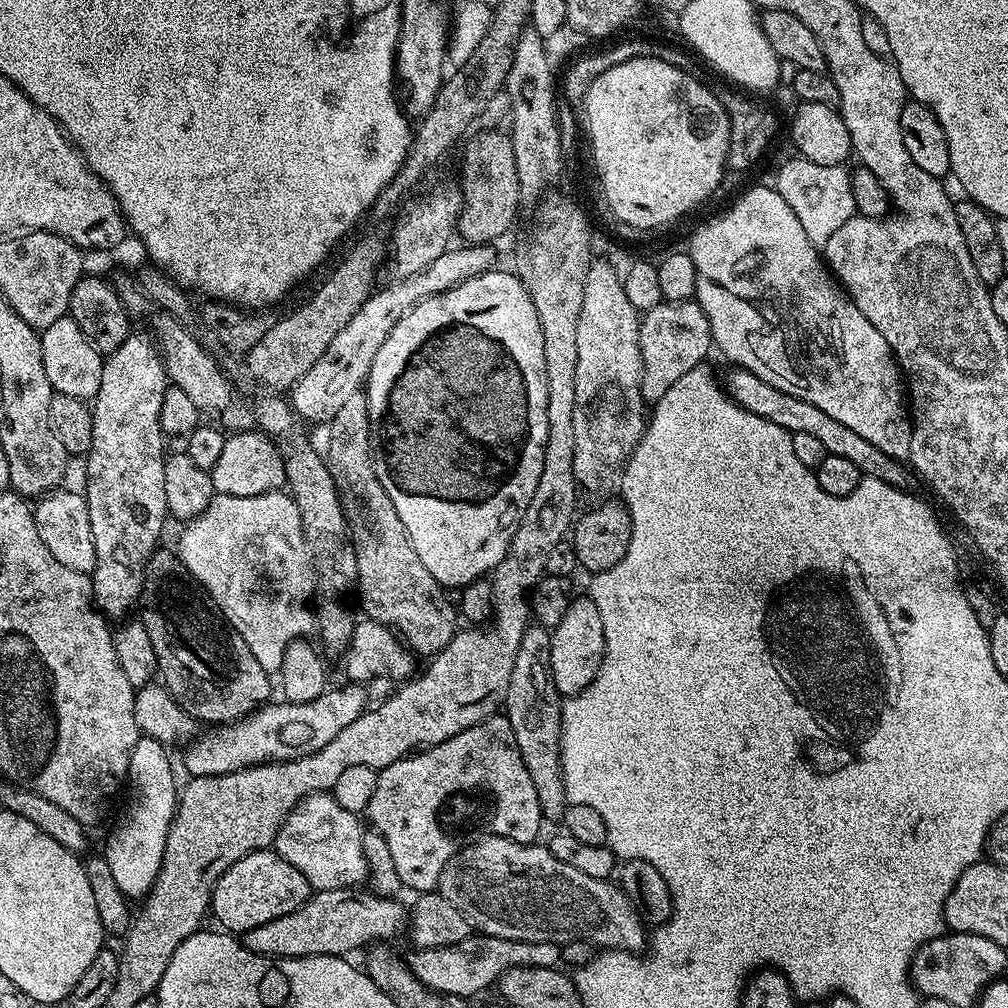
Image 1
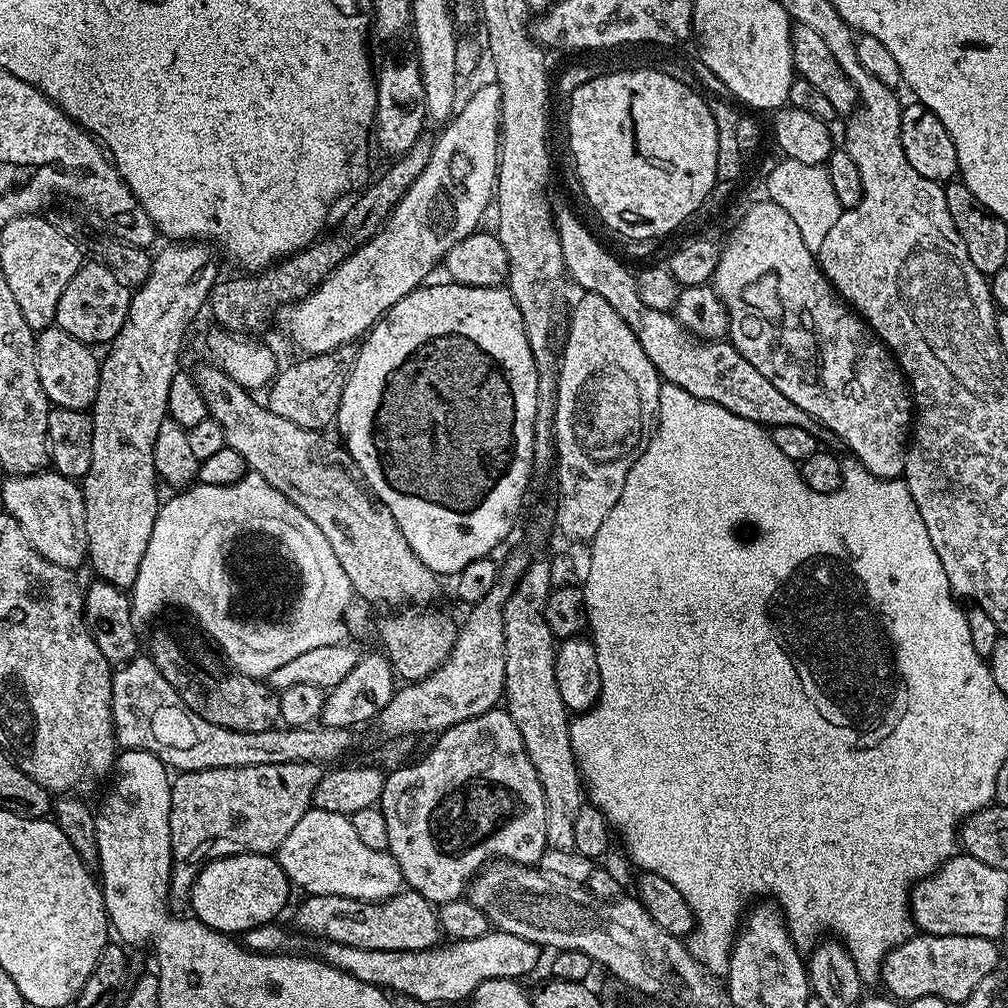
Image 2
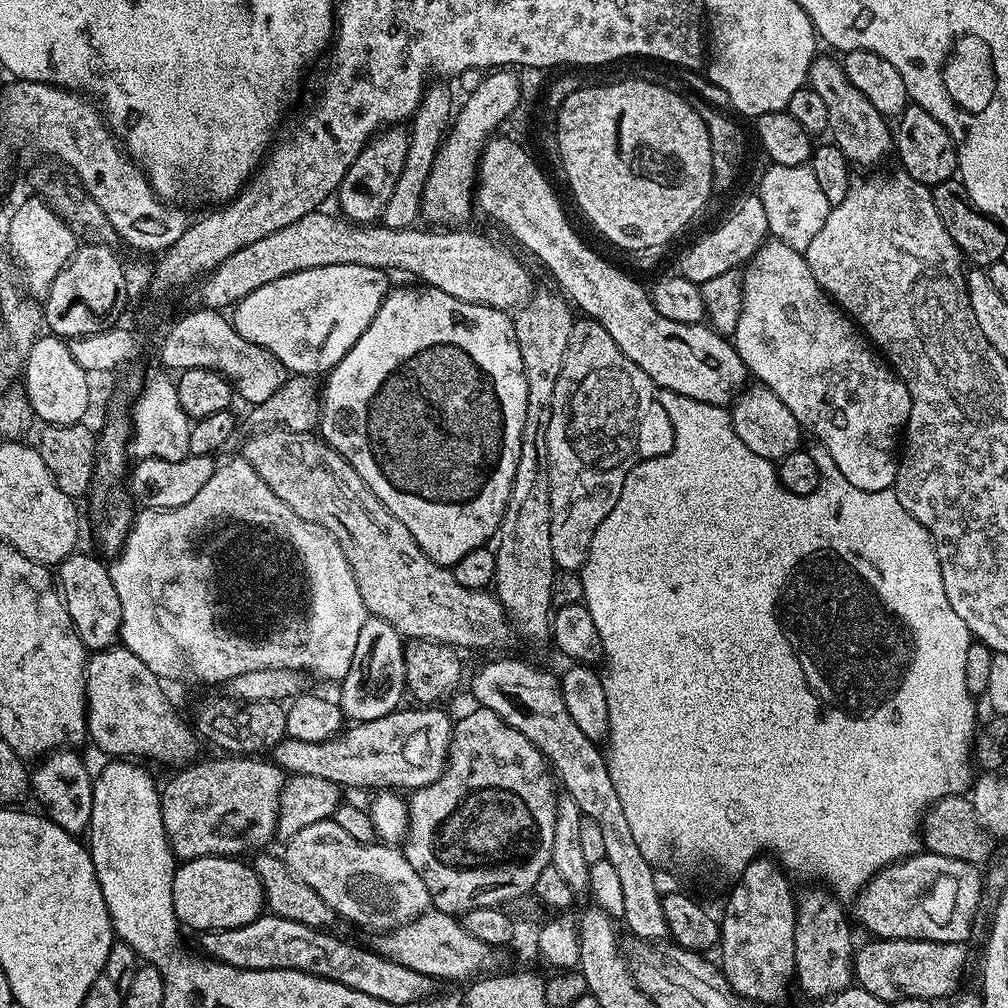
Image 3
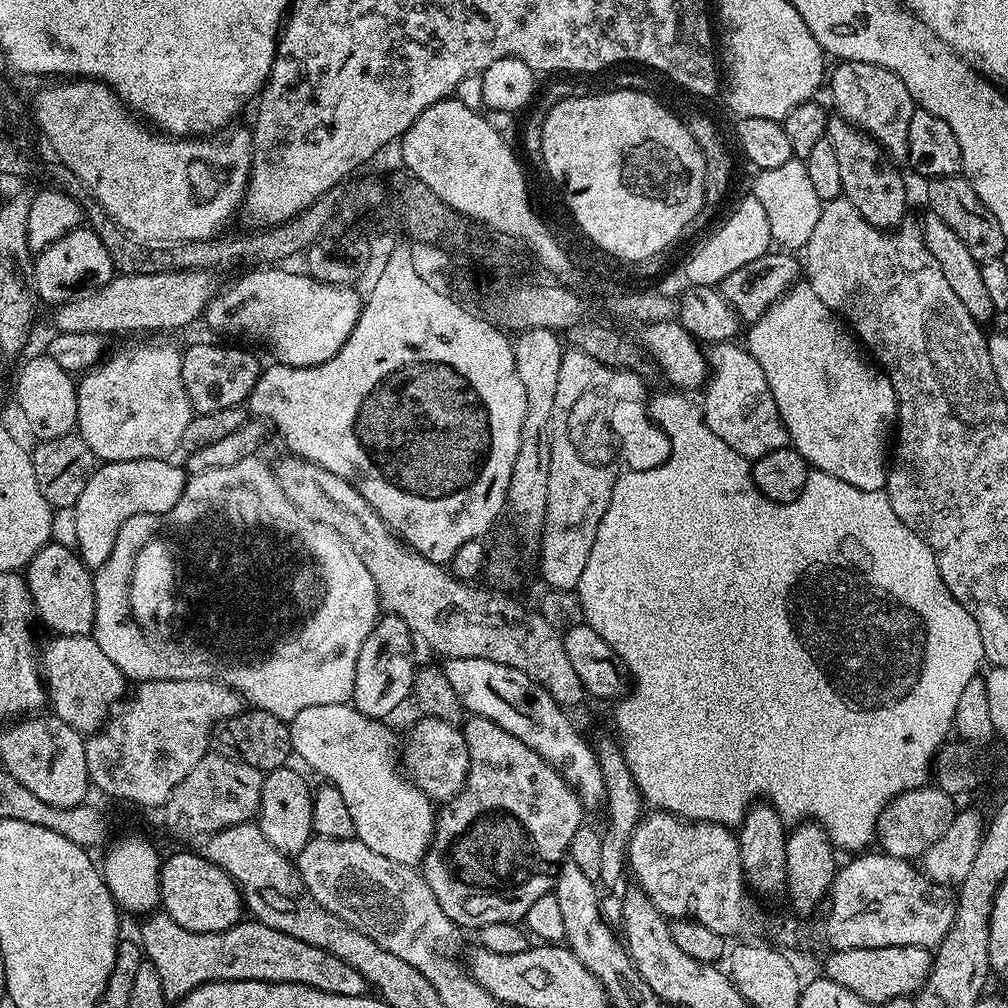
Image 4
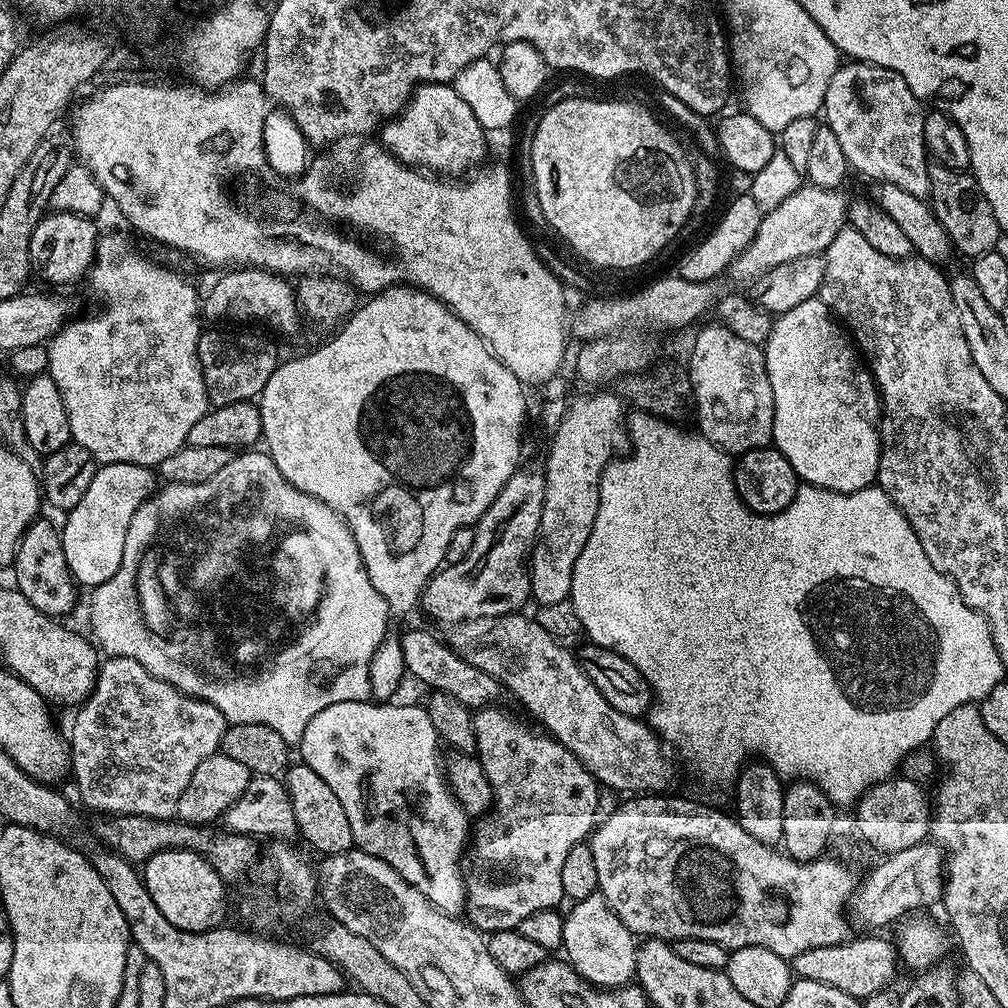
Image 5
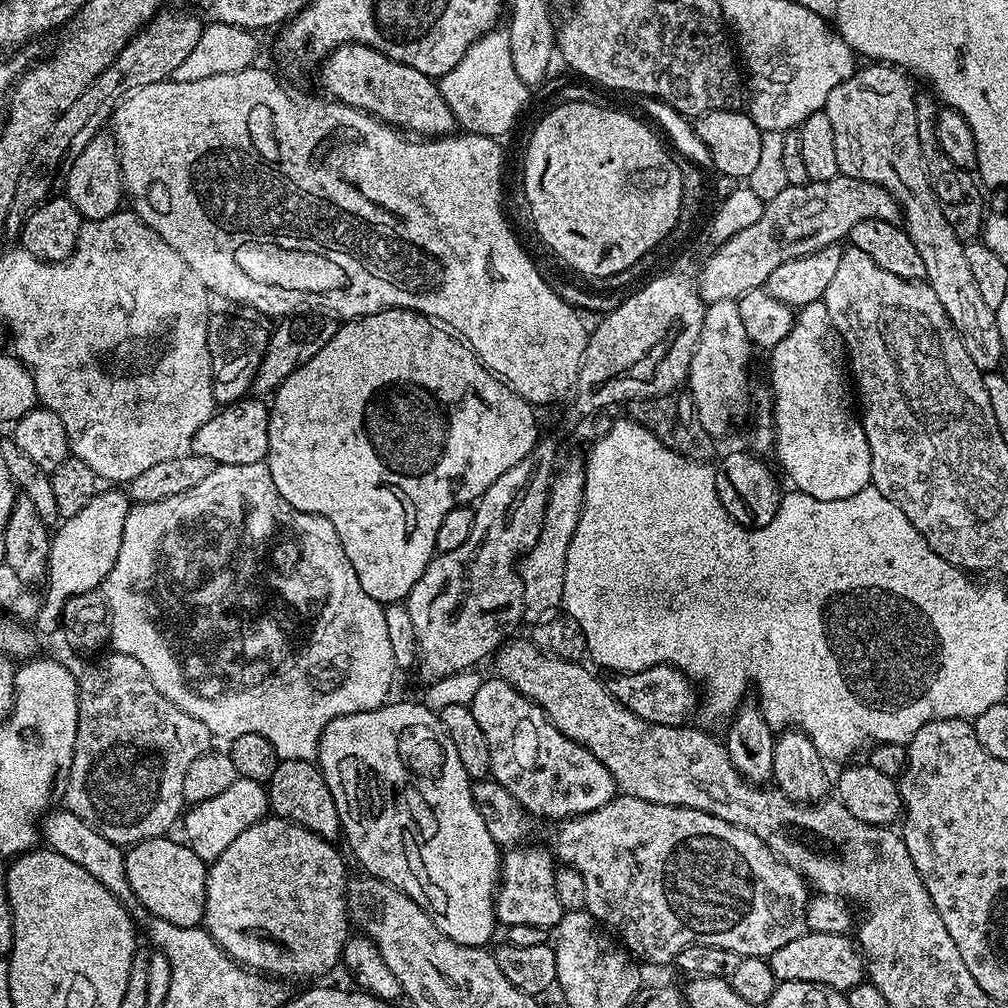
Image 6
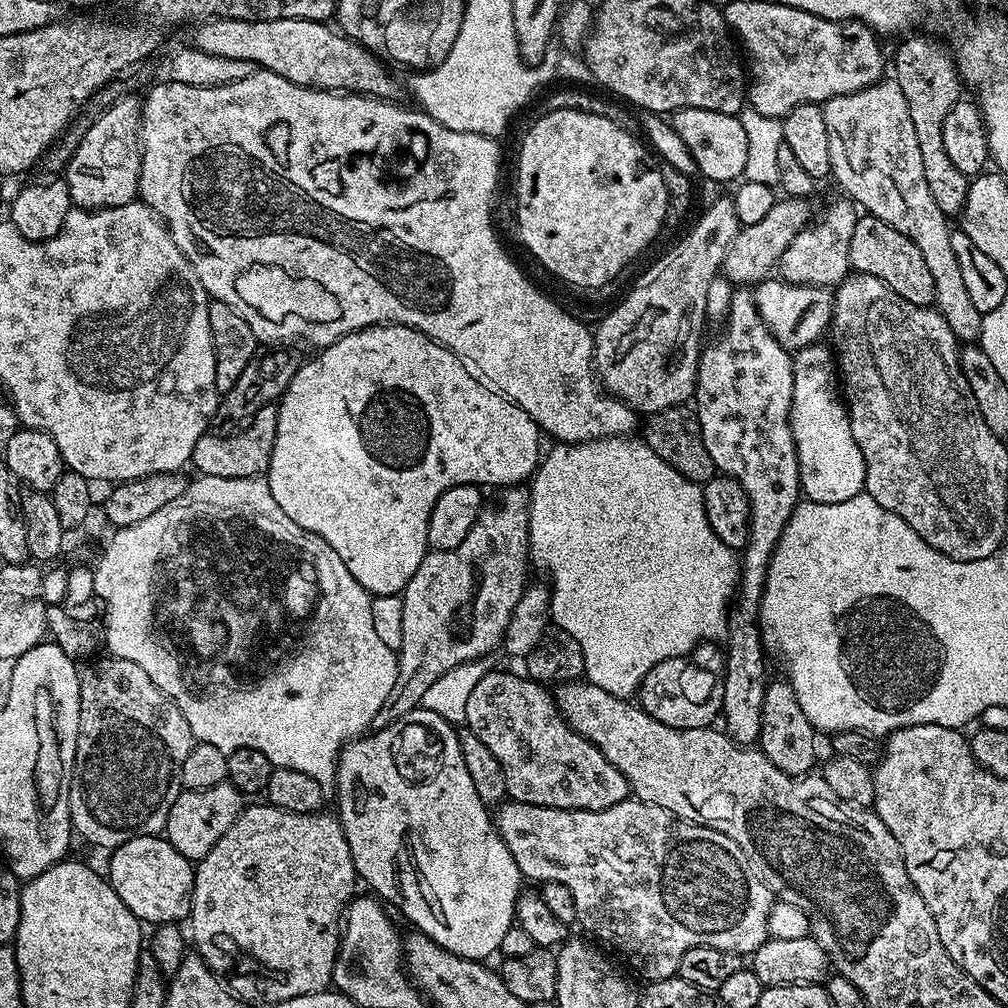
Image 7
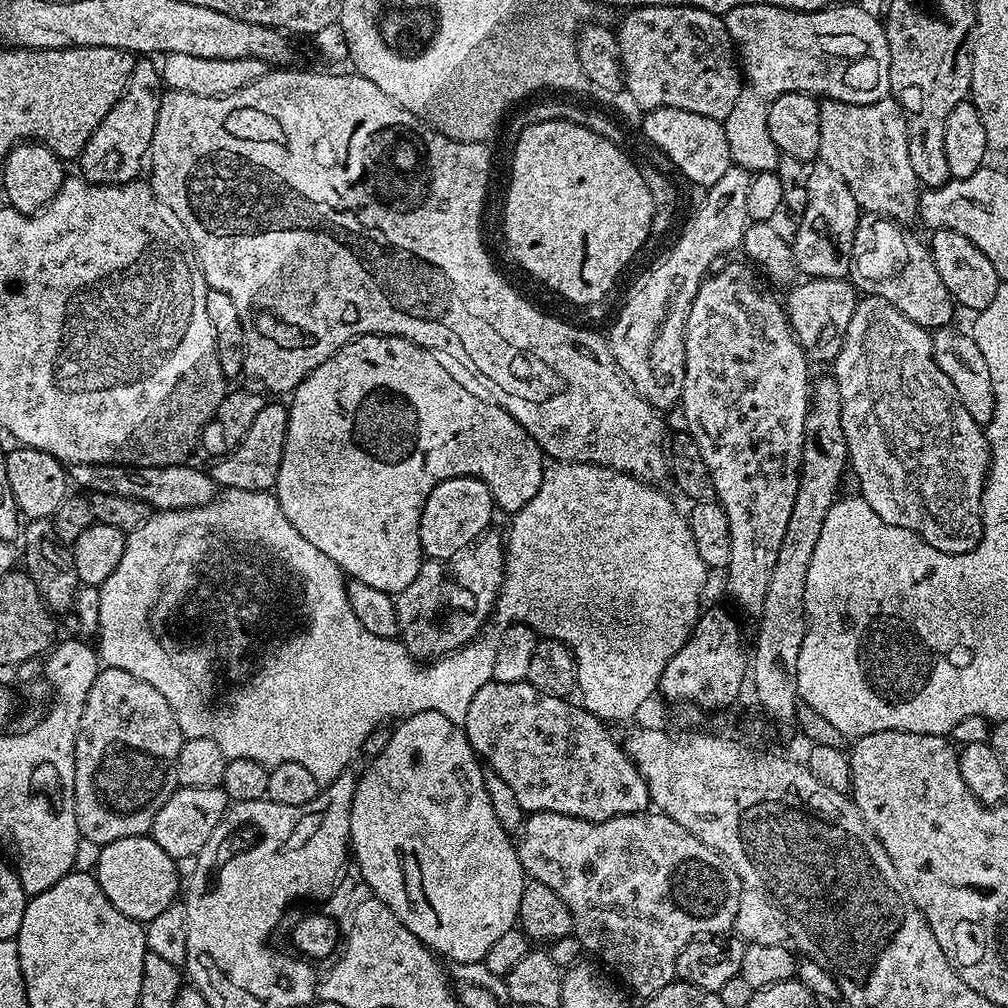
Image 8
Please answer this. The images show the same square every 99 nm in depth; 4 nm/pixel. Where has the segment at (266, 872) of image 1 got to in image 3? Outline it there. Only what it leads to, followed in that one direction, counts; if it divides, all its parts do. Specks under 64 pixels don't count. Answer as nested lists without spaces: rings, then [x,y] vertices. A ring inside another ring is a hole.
[[[194,856],[185,859],[183,863],[179,865],[172,879],[172,893],[174,894],[174,910],[176,911],[176,917],[180,919],[181,925],[185,929],[197,928],[197,933],[203,934],[206,932],[214,932],[222,928],[237,928],[238,926],[246,926],[250,922],[254,922],[265,911],[266,905],[264,902],[264,887],[262,882],[258,878],[255,867],[251,863],[243,864],[243,859],[233,858],[231,856]]]

